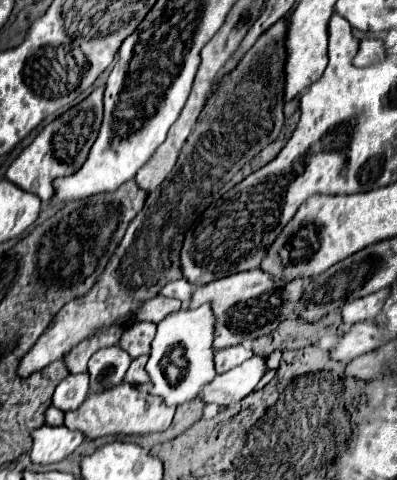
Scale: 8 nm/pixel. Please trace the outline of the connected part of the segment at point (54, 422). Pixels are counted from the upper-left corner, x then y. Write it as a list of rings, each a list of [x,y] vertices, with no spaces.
[[[50,406],[48,412],[46,412],[46,424],[48,426],[62,426],[64,424],[64,412],[54,408],[54,406]]]

